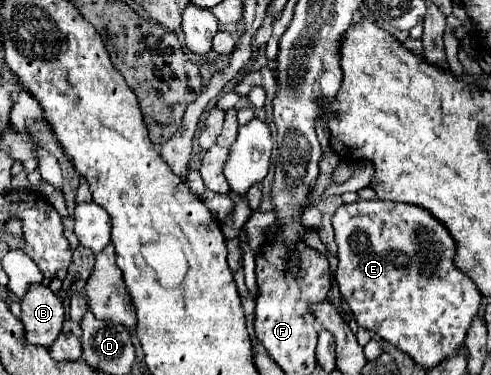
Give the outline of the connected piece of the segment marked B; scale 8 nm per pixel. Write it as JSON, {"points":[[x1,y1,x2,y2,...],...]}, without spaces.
{"points":[[44,284,30,286,28,294,22,298,22,324,26,330,26,340,34,346,50,348,60,336,64,326,64,302]]}

